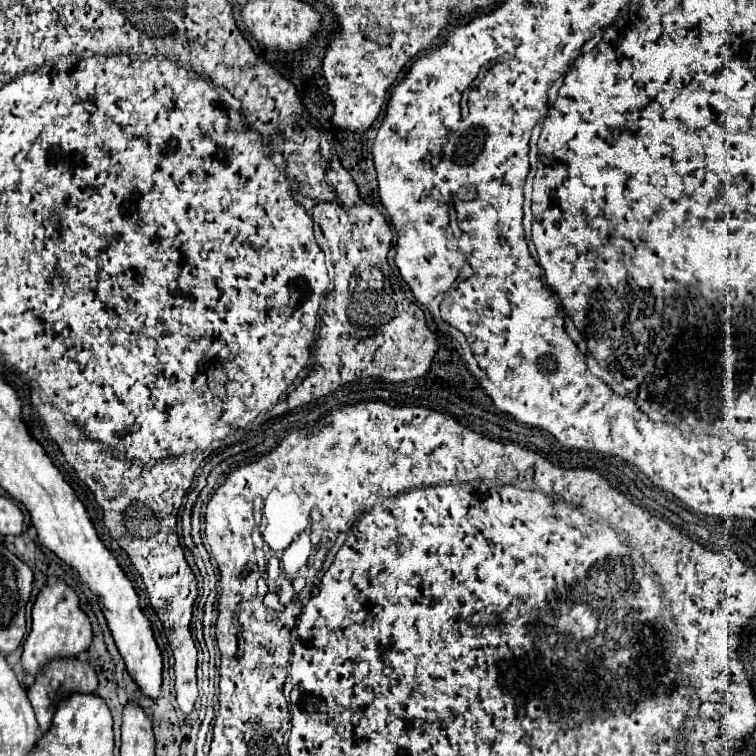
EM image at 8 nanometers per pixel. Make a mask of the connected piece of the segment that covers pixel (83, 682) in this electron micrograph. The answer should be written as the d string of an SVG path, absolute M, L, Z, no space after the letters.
M51 662L45 674L27 690L29 702L37 714L39 730L45 734L51 728L53 714L69 694L93 694L97 690L97 674L87 662Z

